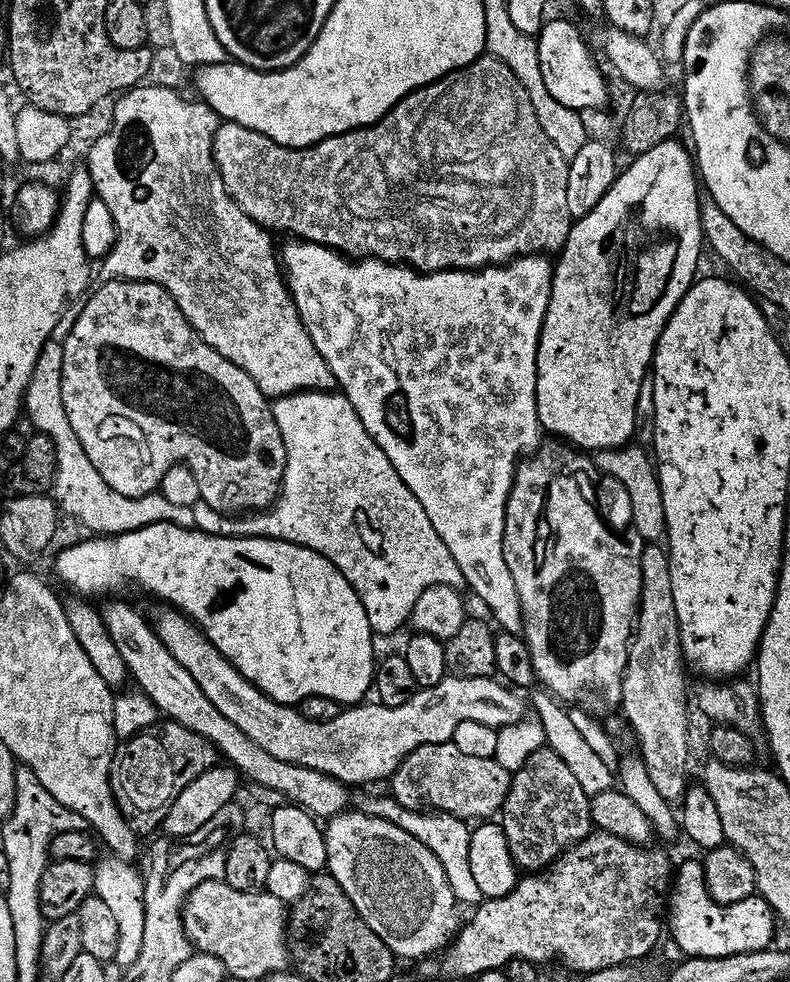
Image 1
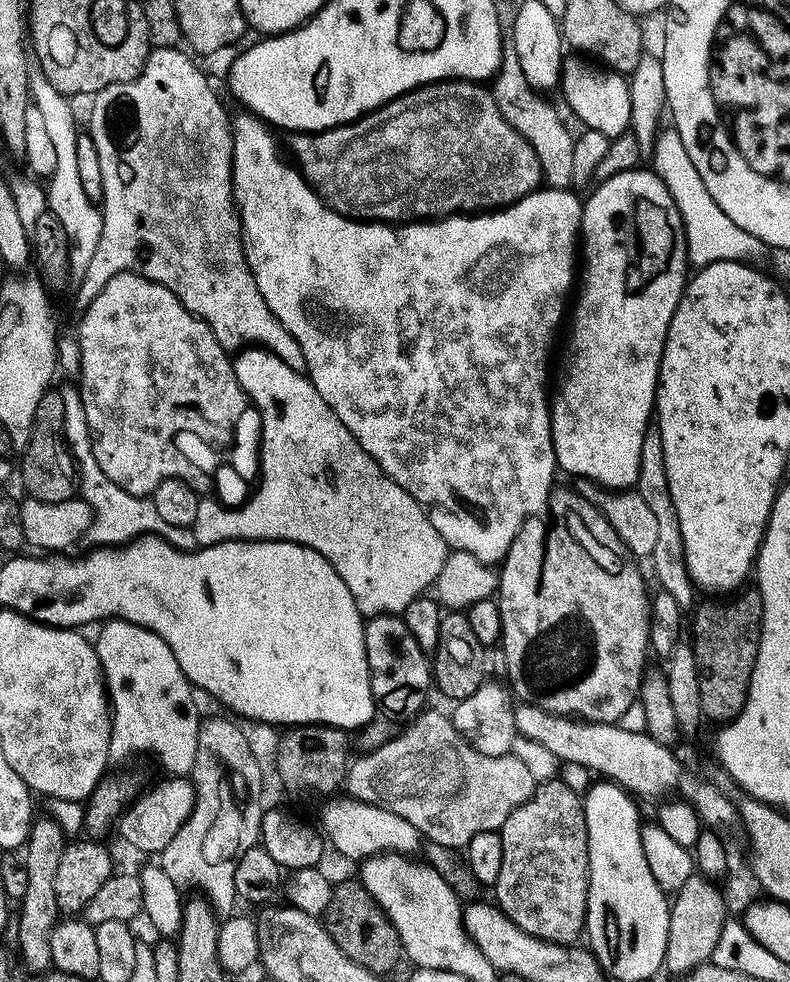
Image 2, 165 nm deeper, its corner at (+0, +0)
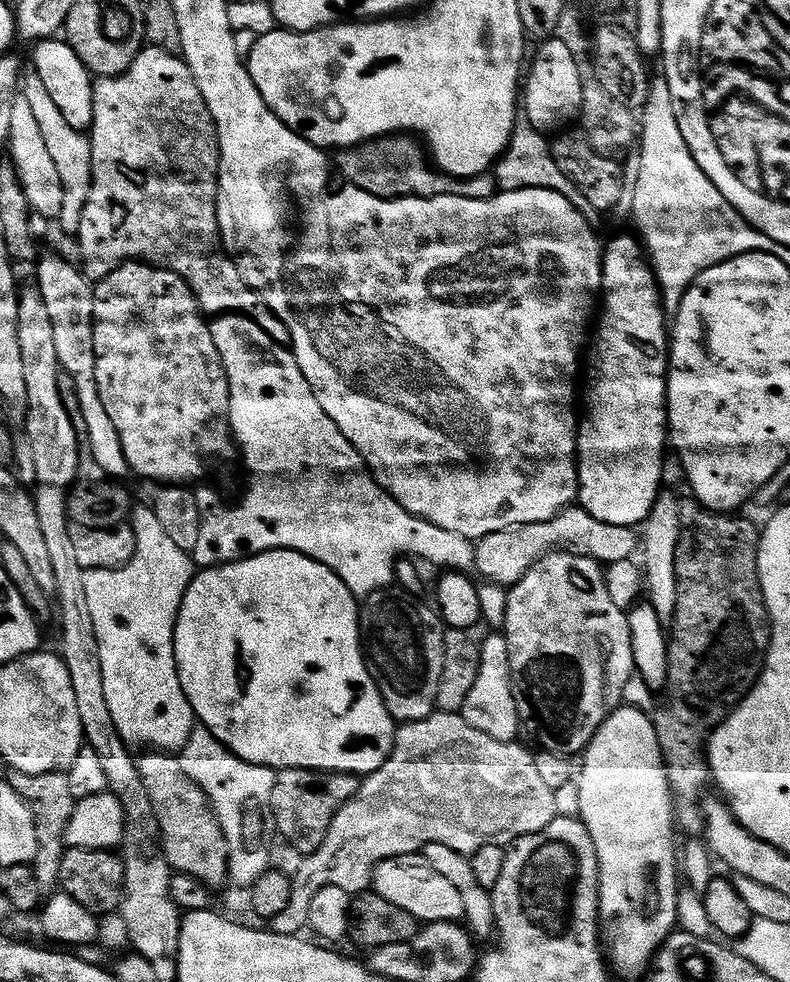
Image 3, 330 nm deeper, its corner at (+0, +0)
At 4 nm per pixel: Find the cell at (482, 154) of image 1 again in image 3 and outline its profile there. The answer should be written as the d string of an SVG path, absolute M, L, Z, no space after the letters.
M380 134L371 140L356 142L347 148L339 149L335 153L336 160L334 156L334 168L345 176L343 179L347 183L387 200L394 199L396 196L483 198L493 195L494 180L491 175L472 174L465 178L449 178L443 171L433 167L425 149L421 145L420 148L414 141L407 140L404 134Z

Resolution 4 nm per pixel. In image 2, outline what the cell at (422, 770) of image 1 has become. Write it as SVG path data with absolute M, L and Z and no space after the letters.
M429 710L421 711L398 736L393 735L382 746L361 753L362 756L349 765L344 786L351 798L388 809L414 824L429 822L424 830L431 843L459 850L467 847L476 834L499 831L509 814L533 795L538 781L512 752L494 756L474 750L453 726L449 715Z

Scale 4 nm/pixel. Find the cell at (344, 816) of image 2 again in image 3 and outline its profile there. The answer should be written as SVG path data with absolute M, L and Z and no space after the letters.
M420 850L394 855L376 864L371 887L379 896L401 906L418 922L457 921L463 917L462 898L459 897L458 890L427 864L423 851Z

